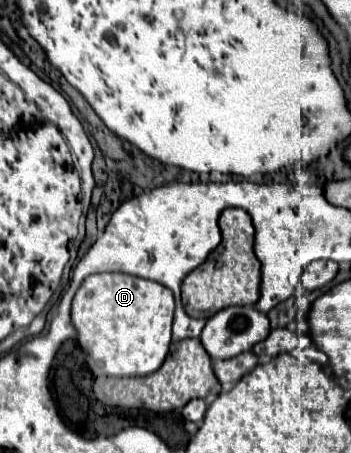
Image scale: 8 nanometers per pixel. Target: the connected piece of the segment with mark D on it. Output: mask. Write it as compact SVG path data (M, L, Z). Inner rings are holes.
M98 273L84 279L72 301L72 323L94 375L136 377L154 373L172 341L174 295L168 287L126 273Z

